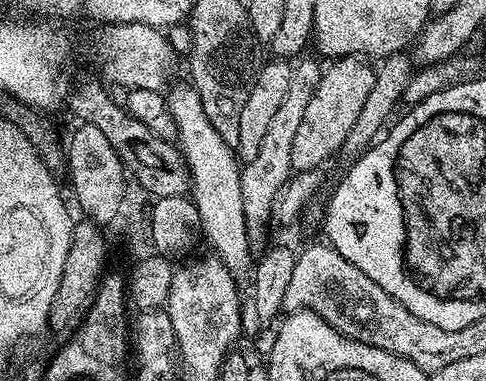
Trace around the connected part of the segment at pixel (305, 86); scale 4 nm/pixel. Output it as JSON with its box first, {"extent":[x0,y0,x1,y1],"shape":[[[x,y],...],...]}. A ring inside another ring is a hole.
{"extent":[241,56,323,232],"shape":[[[302,56],[293,63],[288,88],[284,91],[284,100],[274,113],[264,135],[264,141],[260,143],[260,152],[256,152],[255,158],[241,167],[242,171],[242,195],[244,196],[244,216],[246,217],[246,229],[250,232],[262,230],[266,221],[271,221],[274,213],[274,201],[278,199],[278,193],[286,185],[287,179],[292,176],[290,165],[292,164],[292,139],[296,137],[296,131],[300,129],[300,123],[304,117],[304,108],[312,100],[312,92],[316,92],[316,84],[320,84],[323,63],[318,63],[317,57],[306,58]]]}

